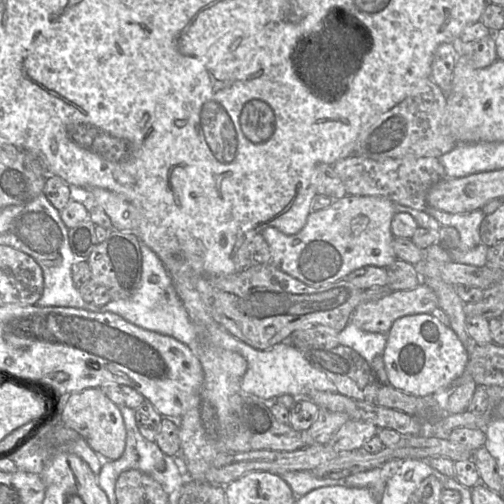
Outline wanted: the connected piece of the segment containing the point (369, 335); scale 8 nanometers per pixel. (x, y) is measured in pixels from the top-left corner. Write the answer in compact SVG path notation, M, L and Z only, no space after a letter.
M350 321L338 334L338 342L340 345L354 349L369 364L377 355L383 354L386 341L386 334L361 330Z

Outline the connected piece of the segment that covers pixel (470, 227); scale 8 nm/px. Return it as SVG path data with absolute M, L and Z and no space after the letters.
M428 206L425 212L434 217L441 226L457 229L460 235L460 244L457 247L459 250L468 251L480 244L480 225L486 216L482 209L469 213L448 213Z

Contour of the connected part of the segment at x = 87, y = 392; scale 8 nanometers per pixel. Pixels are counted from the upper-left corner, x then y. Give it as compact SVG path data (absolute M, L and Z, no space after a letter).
M87 388L61 396L60 421L76 431L103 460L119 459L126 447L126 427L119 407L100 388Z

